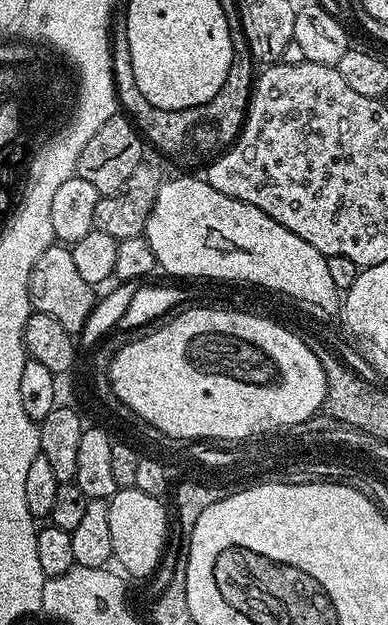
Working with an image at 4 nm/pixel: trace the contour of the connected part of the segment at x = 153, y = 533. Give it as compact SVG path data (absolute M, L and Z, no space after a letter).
M120 488L107 501L109 506L109 531L113 533L113 560L128 577L150 577L158 567L164 548L169 543L167 536L167 512L164 501L150 496L140 488Z

